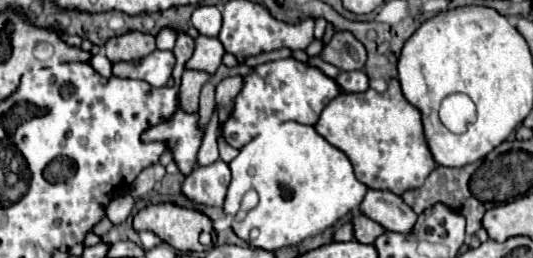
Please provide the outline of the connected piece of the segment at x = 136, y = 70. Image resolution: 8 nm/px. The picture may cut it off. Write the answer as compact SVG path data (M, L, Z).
M153 51L139 63L113 63L113 75L123 79L143 79L153 87L163 87L173 71L175 55L171 51Z

